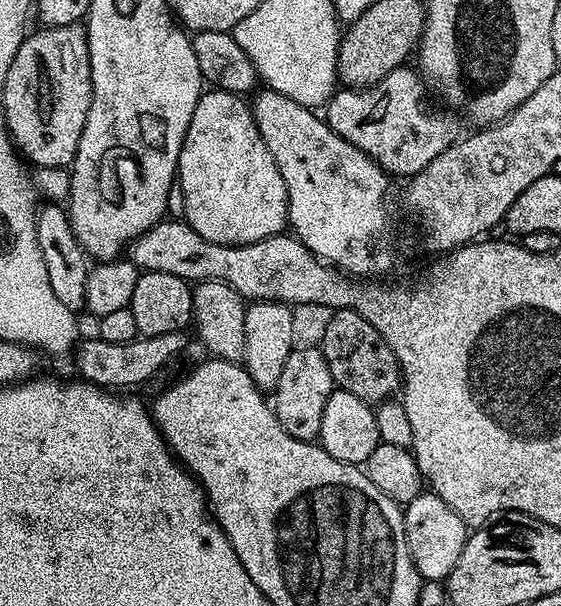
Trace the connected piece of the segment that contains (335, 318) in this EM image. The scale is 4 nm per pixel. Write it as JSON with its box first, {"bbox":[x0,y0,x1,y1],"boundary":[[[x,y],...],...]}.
{"bbox":[318,310,402,404],"boundary":[[[338,310],[329,318],[332,319],[324,326],[324,339],[319,339],[318,345],[326,356],[326,364],[330,364],[333,383],[369,404],[389,401],[402,386],[400,364],[390,344],[358,312]]]}

